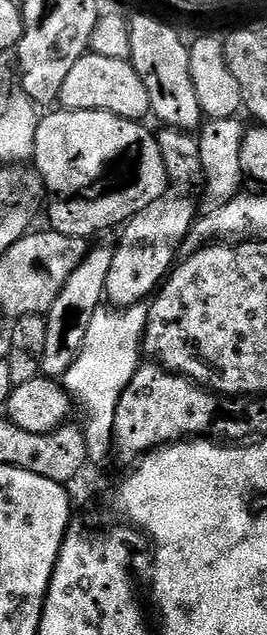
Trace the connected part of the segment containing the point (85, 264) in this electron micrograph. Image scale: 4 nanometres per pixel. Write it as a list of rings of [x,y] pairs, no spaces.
[[[90,246],[85,260],[67,277],[59,297],[55,297],[55,305],[47,313],[47,346],[43,348],[43,361],[41,362],[41,375],[54,381],[60,380],[75,365],[79,353],[83,349],[83,337],[87,337],[87,325],[91,325],[91,317],[102,306],[105,299],[105,286],[107,285],[107,272],[111,270],[111,257],[113,247]]]

